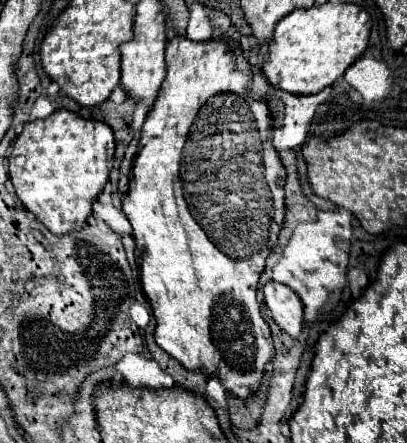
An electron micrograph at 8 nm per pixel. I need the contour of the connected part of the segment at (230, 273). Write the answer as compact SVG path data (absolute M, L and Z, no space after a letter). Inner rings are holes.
M172 38L166 46L166 78L160 86L158 98L152 104L144 126L142 126L142 138L148 140L142 150L138 152L132 168L132 180L130 190L122 200L122 210L126 218L130 220L136 240L136 258L140 268L140 280L144 294L152 306L154 318L156 318L156 332L154 338L162 350L166 350L170 356L174 356L180 364L184 364L188 370L206 370L210 376L218 376L226 388L226 392L232 392L240 398L248 398L252 392L258 390L262 378L264 378L264 366L274 356L274 344L270 336L270 328L266 320L260 314L260 304L256 300L256 286L258 278L264 270L264 262L270 254L270 250L276 246L276 238L280 232L280 222L284 222L284 184L286 184L286 170L280 162L278 152L272 146L272 120L270 110L262 98L258 98L252 92L252 76L250 76L250 64L244 58L242 50L236 44L230 44L226 38L216 38L208 44L190 42L188 38Z

